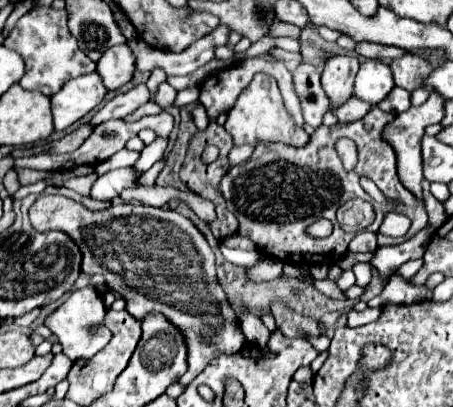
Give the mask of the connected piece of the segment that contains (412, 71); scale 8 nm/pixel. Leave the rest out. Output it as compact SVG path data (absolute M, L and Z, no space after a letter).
M399 56L391 62L393 78L399 88L405 88L409 92L423 88L425 78L435 70L435 66L423 58L417 56Z

